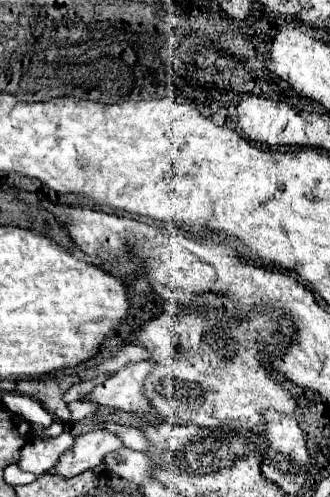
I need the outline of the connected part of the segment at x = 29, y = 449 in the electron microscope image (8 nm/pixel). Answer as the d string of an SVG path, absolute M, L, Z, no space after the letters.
M64 431L62 435L54 439L46 439L46 441L34 439L34 443L26 443L26 447L22 447L18 465L24 471L32 471L34 475L50 471L60 461L62 453L74 445L74 441L76 437L70 435L68 431Z

